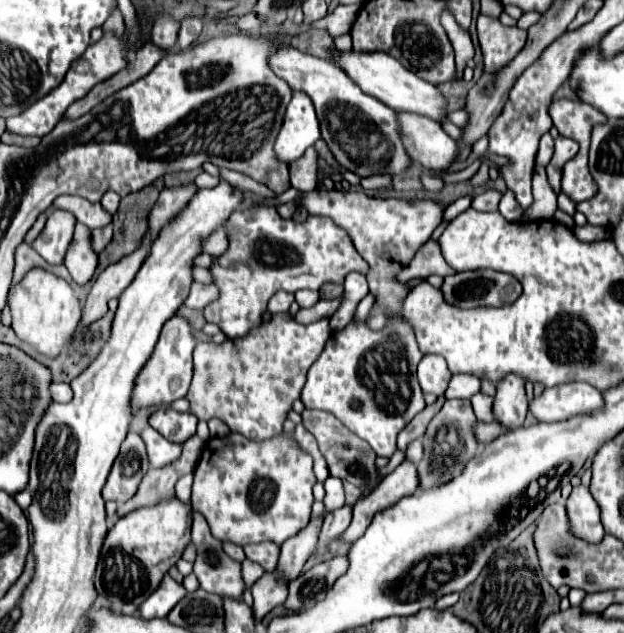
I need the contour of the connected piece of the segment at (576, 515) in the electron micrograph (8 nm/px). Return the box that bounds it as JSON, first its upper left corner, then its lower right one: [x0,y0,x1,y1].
[567,485,605,543]

